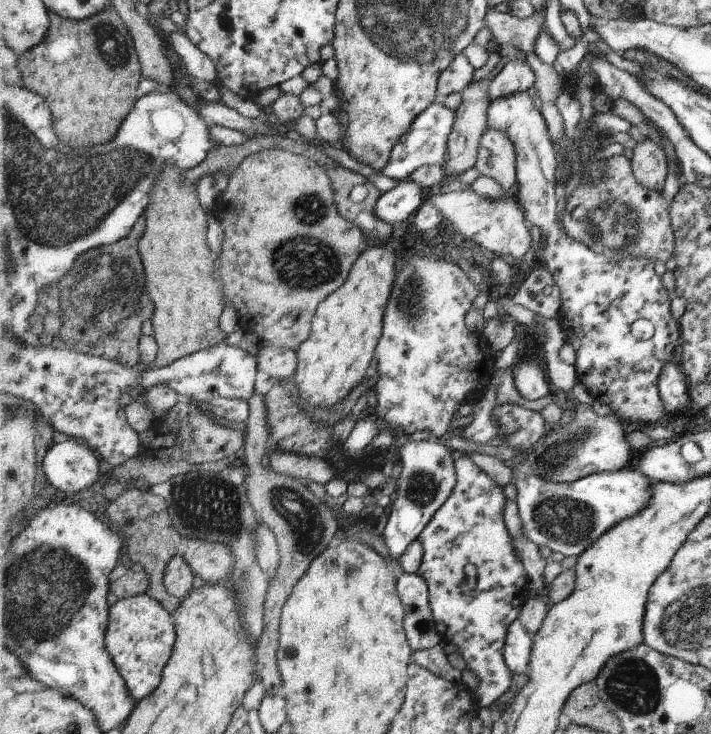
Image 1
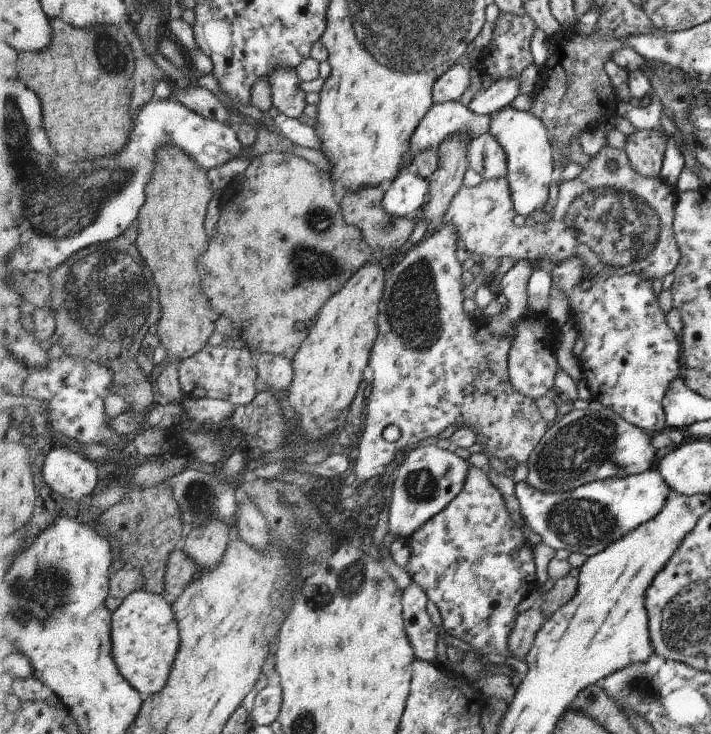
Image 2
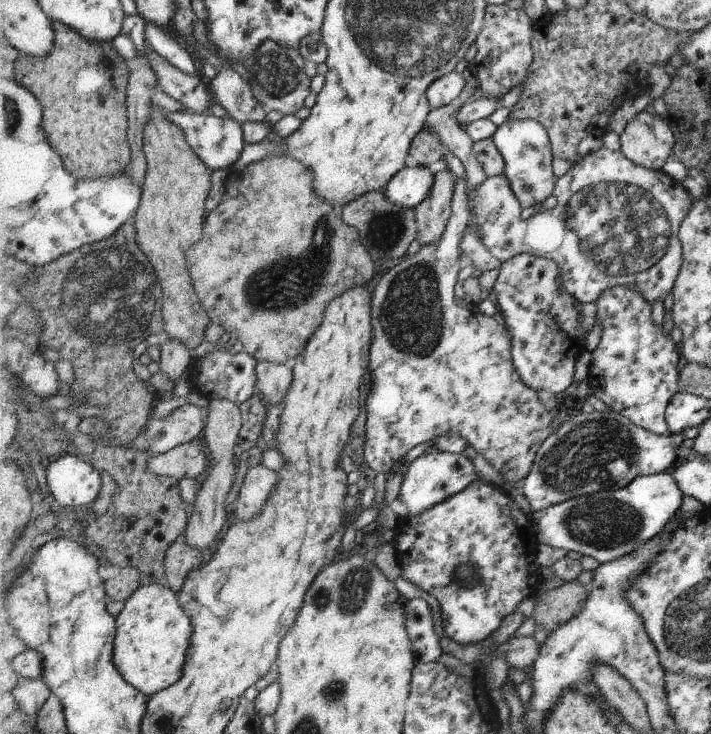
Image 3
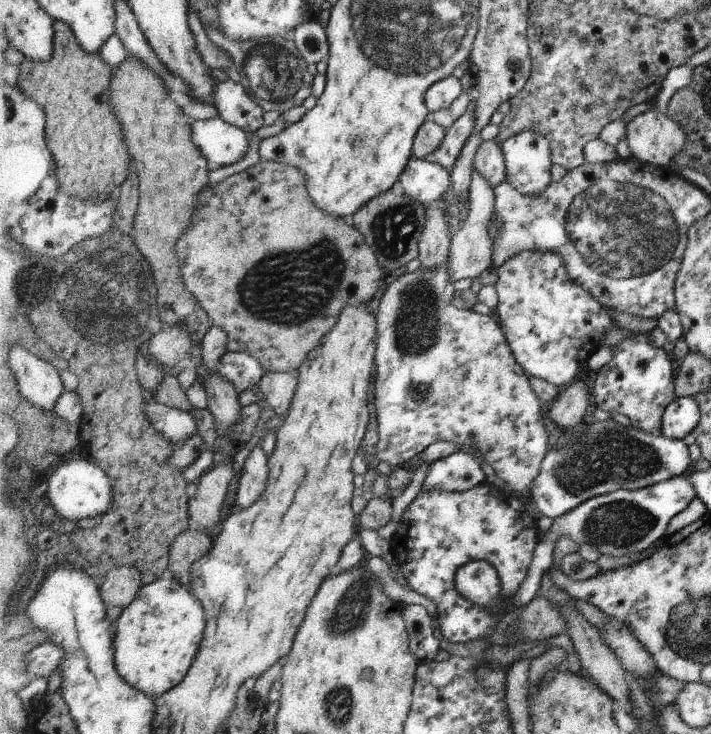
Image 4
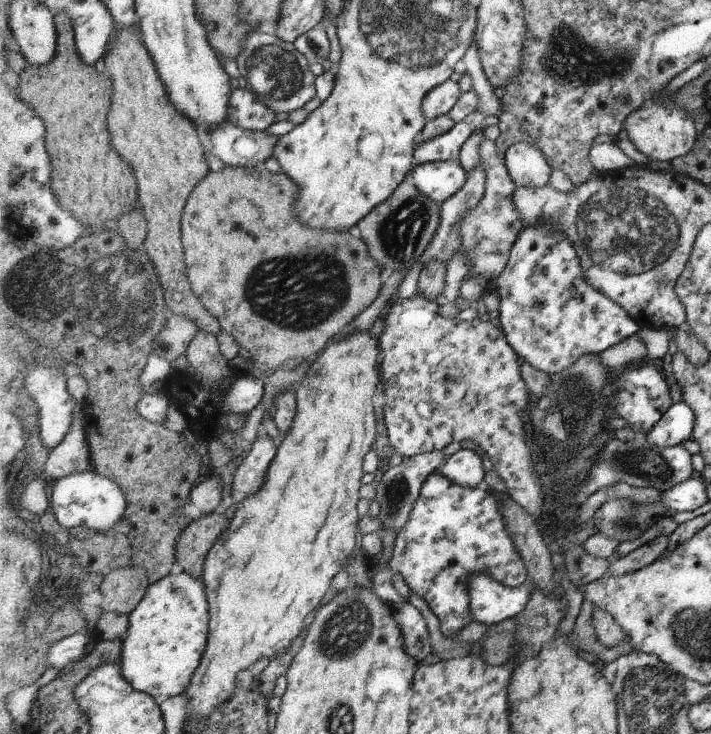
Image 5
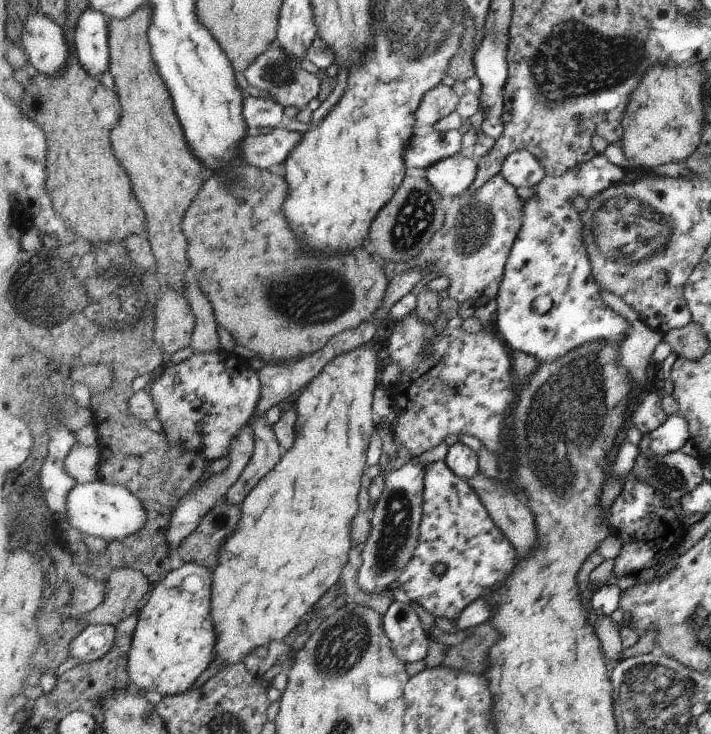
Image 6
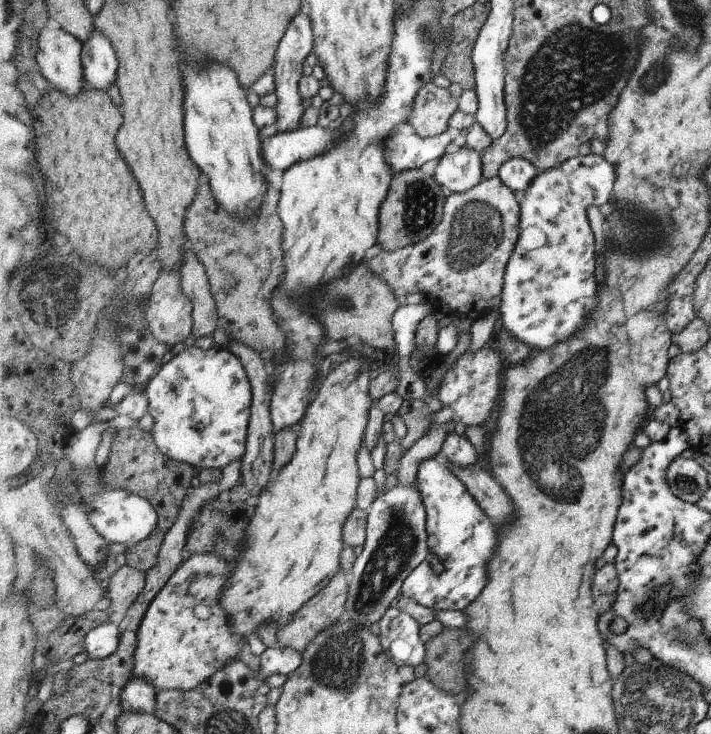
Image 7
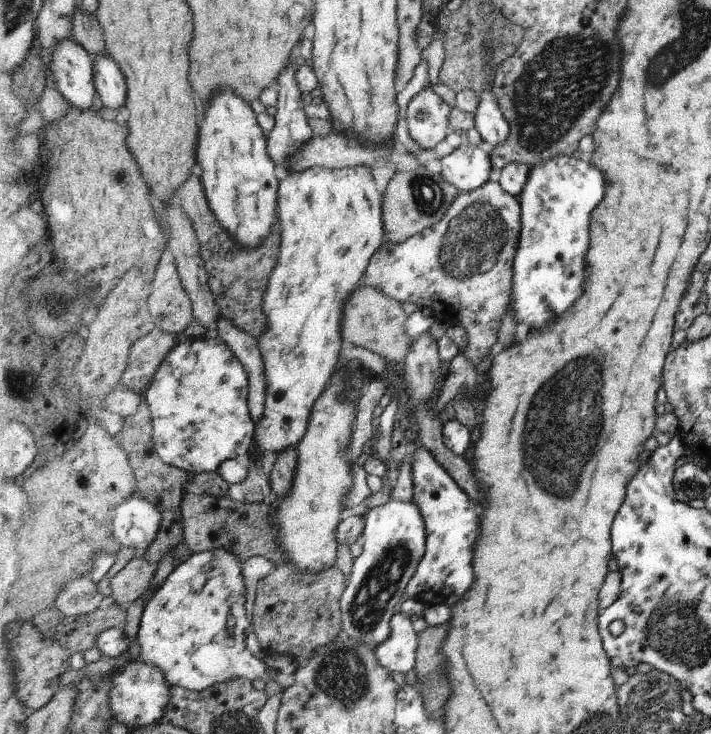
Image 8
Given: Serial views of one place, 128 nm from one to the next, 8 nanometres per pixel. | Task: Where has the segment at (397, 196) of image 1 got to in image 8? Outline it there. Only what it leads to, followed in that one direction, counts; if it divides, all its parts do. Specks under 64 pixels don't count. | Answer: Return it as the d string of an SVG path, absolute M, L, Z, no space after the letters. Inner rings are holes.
M460 146L442 154L442 178L456 186L462 193L484 186L492 172L492 160L486 147Z

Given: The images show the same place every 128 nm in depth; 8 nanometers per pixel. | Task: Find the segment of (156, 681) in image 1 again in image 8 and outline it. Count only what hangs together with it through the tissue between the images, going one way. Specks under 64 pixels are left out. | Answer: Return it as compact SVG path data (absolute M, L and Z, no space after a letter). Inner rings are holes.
M226 547L191 553L188 560L172 572L163 587L147 604L138 636L140 644L138 657L148 664L162 668L172 687L184 687L202 692L236 678L250 678L250 680L265 682L269 680L265 661L255 658L246 650L244 644L250 618L246 614L248 596L246 596L242 563L242 558Z

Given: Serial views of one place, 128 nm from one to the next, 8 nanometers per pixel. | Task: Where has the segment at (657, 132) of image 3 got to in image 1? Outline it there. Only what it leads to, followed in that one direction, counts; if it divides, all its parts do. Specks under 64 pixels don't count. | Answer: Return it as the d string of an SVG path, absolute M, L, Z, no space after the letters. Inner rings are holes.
M645 138L642 142L636 142L632 153L630 164L634 178L648 190L662 191L668 174L665 149L658 146L658 142Z

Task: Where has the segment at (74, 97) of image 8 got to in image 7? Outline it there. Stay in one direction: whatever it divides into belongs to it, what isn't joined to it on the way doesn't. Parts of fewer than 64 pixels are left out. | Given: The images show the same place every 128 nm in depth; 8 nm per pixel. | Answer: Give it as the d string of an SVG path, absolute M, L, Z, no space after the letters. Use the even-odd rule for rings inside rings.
M56 24L41 31L37 60L45 78L72 97L80 95L88 85L82 59L83 42Z

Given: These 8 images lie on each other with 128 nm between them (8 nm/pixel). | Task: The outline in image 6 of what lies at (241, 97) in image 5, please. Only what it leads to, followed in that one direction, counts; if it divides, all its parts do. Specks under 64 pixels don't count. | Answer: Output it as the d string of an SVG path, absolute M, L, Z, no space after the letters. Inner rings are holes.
M248 96L244 105L244 120L248 129L276 129L282 120L284 108L272 99Z

